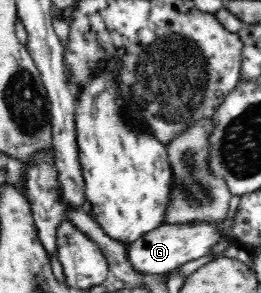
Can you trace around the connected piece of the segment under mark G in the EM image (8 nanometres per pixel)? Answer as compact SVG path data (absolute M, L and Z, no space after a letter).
M194 221L184 224L164 224L154 231L146 232L142 239L128 246L128 259L132 267L140 273L167 274L174 268L206 256L222 239L220 224L206 221Z

